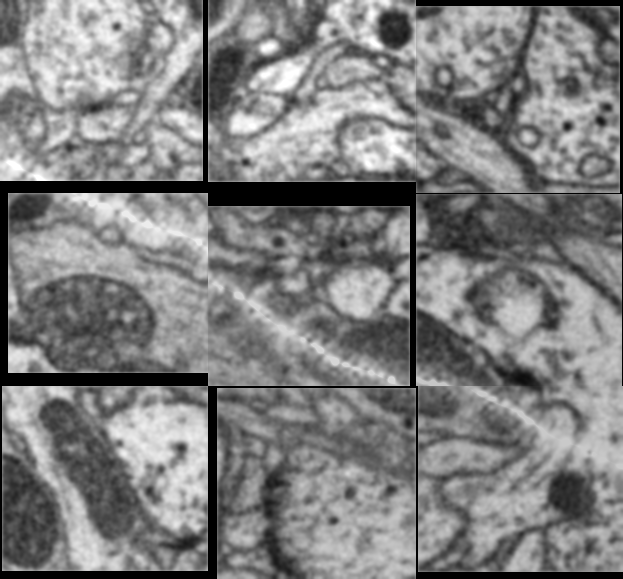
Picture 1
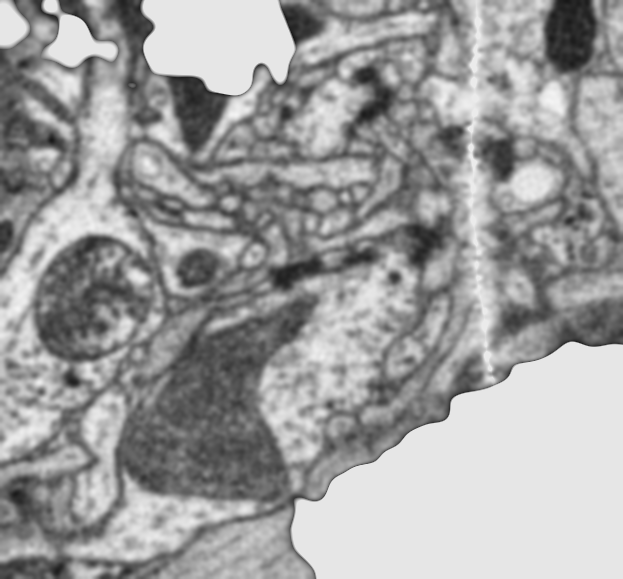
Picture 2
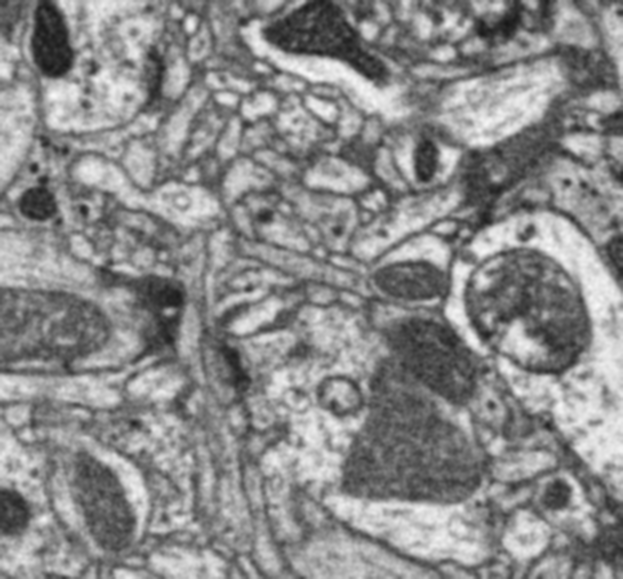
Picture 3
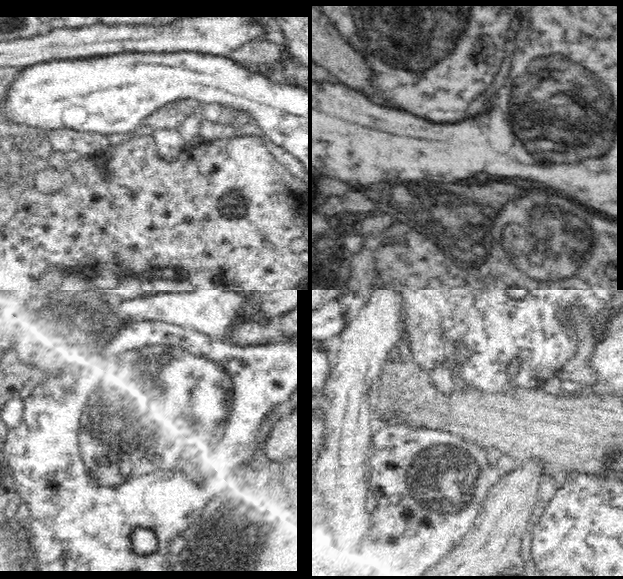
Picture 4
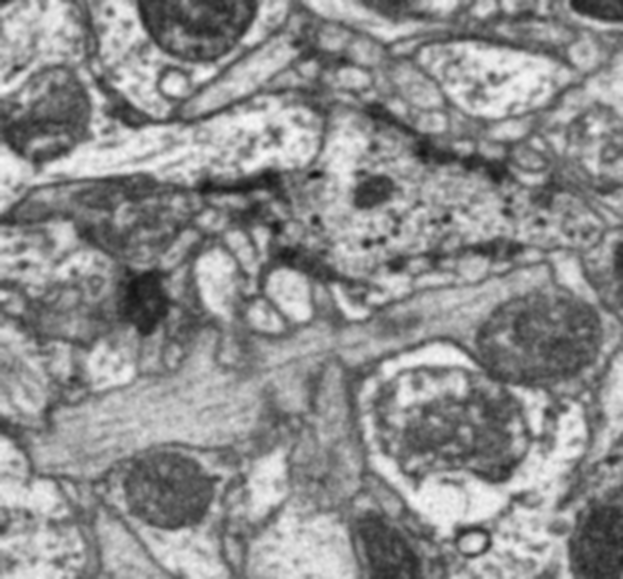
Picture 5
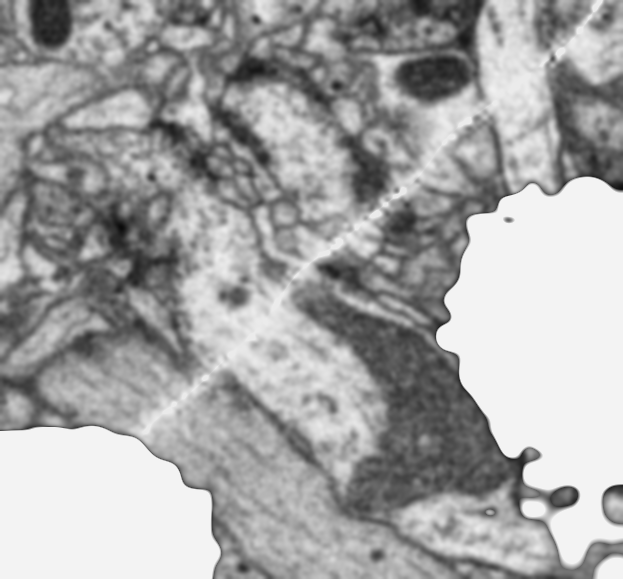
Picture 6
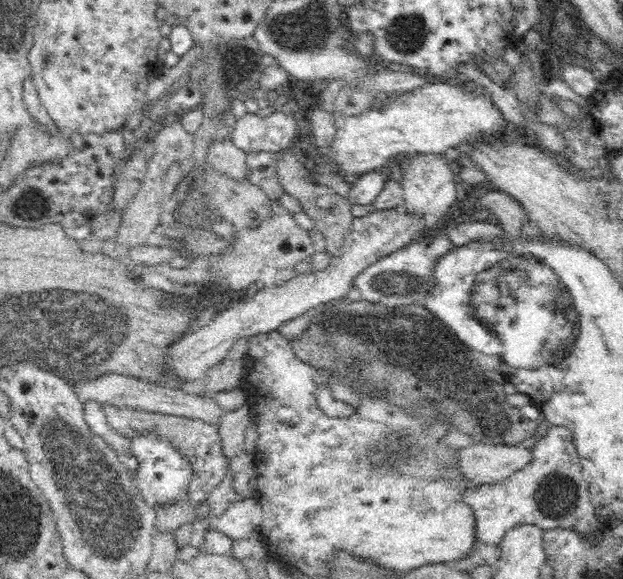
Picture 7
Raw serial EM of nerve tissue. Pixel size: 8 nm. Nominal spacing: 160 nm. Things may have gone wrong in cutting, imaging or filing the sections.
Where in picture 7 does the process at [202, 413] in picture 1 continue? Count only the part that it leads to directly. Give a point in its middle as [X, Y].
[163, 476]

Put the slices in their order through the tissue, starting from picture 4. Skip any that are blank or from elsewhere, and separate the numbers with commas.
4, 5, 1, 7, 3, 2, 6

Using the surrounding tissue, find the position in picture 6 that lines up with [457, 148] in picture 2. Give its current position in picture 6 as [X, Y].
[162, 162]

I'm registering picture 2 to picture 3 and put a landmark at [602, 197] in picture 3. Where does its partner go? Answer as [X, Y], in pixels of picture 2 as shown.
[19, 187]

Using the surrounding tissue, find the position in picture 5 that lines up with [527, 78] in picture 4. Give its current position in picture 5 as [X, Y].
[81, 78]

